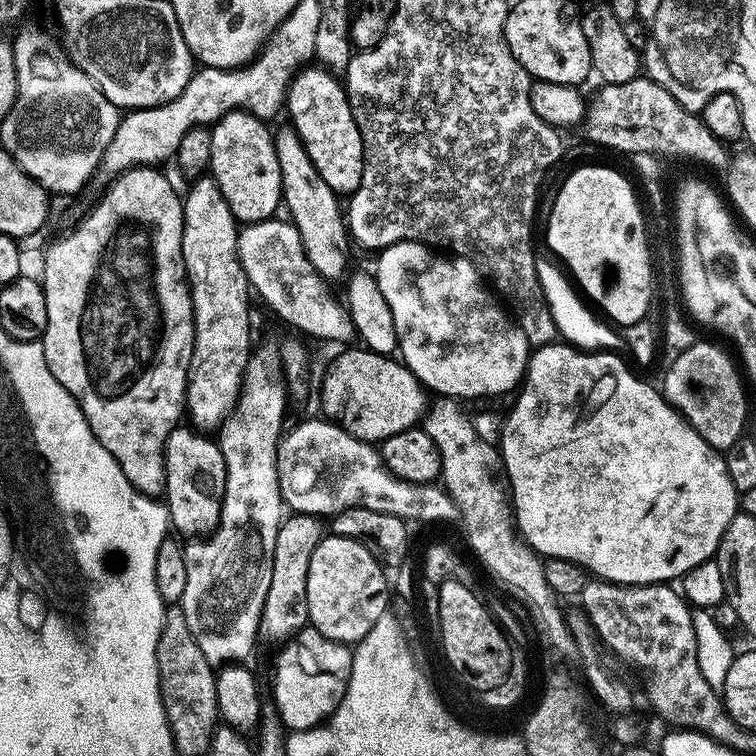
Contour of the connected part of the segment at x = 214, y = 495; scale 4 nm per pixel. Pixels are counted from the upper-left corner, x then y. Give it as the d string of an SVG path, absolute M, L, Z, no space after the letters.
M176 426L164 447L166 478L163 499L171 527L175 531L177 528L181 537L188 536L184 538L207 538L220 524L226 490L226 462L219 443L208 436L211 435L191 426Z

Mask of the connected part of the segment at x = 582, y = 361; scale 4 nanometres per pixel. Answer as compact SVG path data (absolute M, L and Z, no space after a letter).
M567 342L543 344L527 357L522 377L524 389L516 405L504 416L504 429L500 431L498 449L502 472L510 489L512 511L515 513L516 531L523 541L541 557L566 558L582 566L585 572L612 584L666 584L683 578L694 566L713 559L720 548L722 534L730 526L730 518L738 511L738 493L726 470L723 455L704 441L702 434L688 425L687 420L644 380L639 380L615 351L581 350Z

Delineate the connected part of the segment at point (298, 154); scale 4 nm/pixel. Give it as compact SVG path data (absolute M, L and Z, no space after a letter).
M287 127L280 130L278 128L274 134L275 153L282 175L282 204L285 209L288 207L287 215L298 230L302 246L316 273L329 282L335 282L340 275L345 275L344 267L348 264L350 233L346 227L346 216L342 211L342 204L336 201L339 200L337 193L318 174L295 127Z

